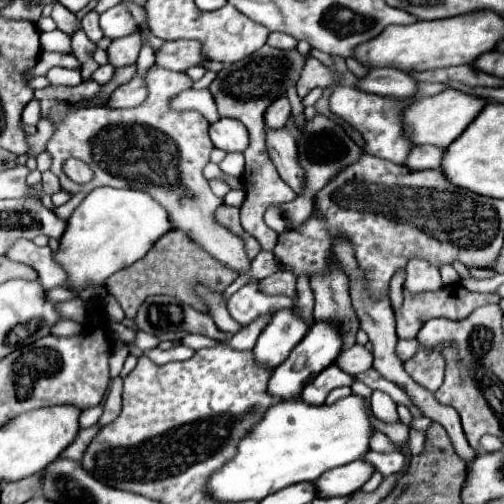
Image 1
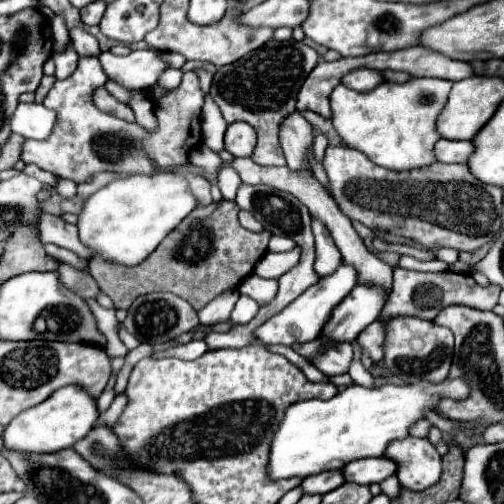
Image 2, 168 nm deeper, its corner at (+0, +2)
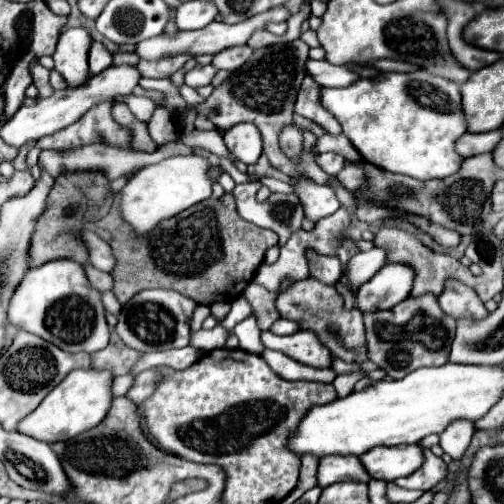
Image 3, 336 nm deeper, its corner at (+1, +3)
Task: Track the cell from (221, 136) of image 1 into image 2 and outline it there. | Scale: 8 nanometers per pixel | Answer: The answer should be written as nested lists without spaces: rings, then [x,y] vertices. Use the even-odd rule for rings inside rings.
[[[247,122],[229,124],[225,132],[225,150],[237,158],[247,158],[253,154],[257,144],[257,134]]]

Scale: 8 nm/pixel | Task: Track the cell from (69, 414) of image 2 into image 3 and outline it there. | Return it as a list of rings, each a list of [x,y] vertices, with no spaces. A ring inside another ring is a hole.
[[[98,369],[70,371],[68,377],[60,385],[56,385],[50,391],[50,395],[46,395],[44,401],[18,423],[16,431],[28,437],[36,437],[38,441],[44,443],[56,443],[56,441],[72,439],[96,427],[110,409],[110,401],[112,401],[110,383],[112,383],[112,375],[108,371],[98,371]]]

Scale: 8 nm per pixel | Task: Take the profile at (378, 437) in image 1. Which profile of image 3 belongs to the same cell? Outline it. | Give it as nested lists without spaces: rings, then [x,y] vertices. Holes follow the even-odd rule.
[[[424,449],[424,463],[422,467],[402,479],[396,479],[394,483],[402,489],[420,489],[430,491],[436,483],[440,483],[448,475],[448,465],[442,461],[442,457],[434,455],[430,449]]]

